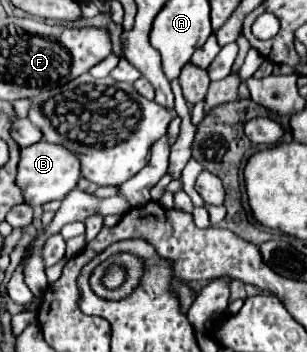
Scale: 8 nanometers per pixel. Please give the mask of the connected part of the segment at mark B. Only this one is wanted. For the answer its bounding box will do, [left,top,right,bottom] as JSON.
[16,140,80,206]

